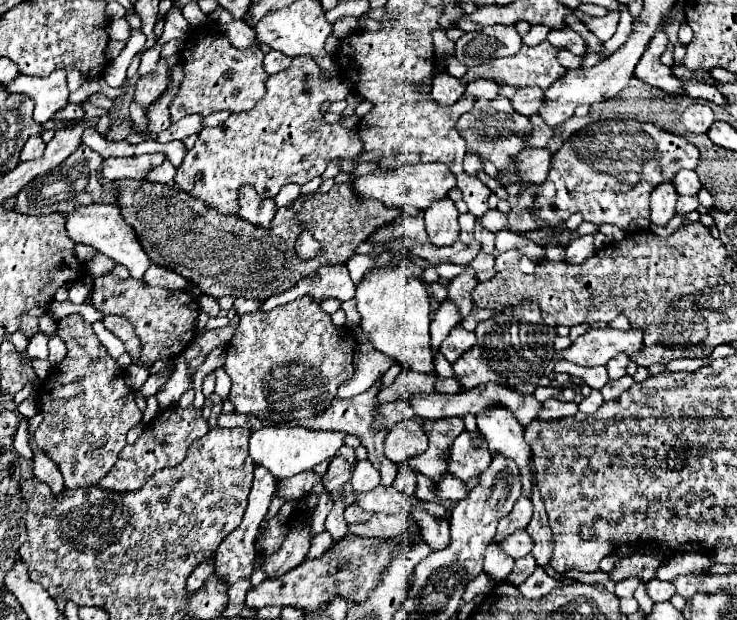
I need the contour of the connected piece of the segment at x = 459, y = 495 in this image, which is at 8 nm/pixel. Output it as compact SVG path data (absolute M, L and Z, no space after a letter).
M442 475L434 485L432 485L432 493L440 499L448 499L448 501L460 501L468 495L468 491L464 489L464 483L458 481L452 475Z

